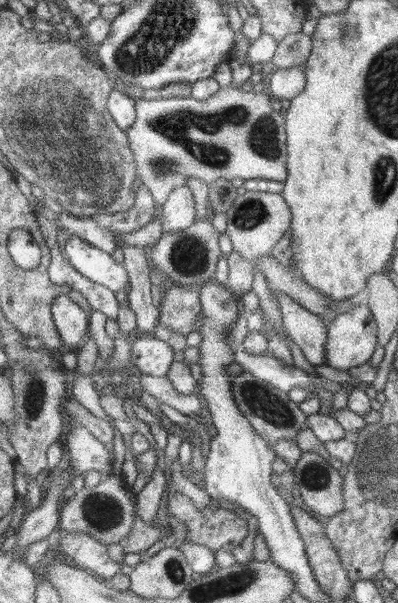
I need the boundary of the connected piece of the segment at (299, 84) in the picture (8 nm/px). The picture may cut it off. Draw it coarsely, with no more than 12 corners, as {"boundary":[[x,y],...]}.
{"boundary":[[306,64],[275,69],[269,89],[293,99],[306,84]]}

